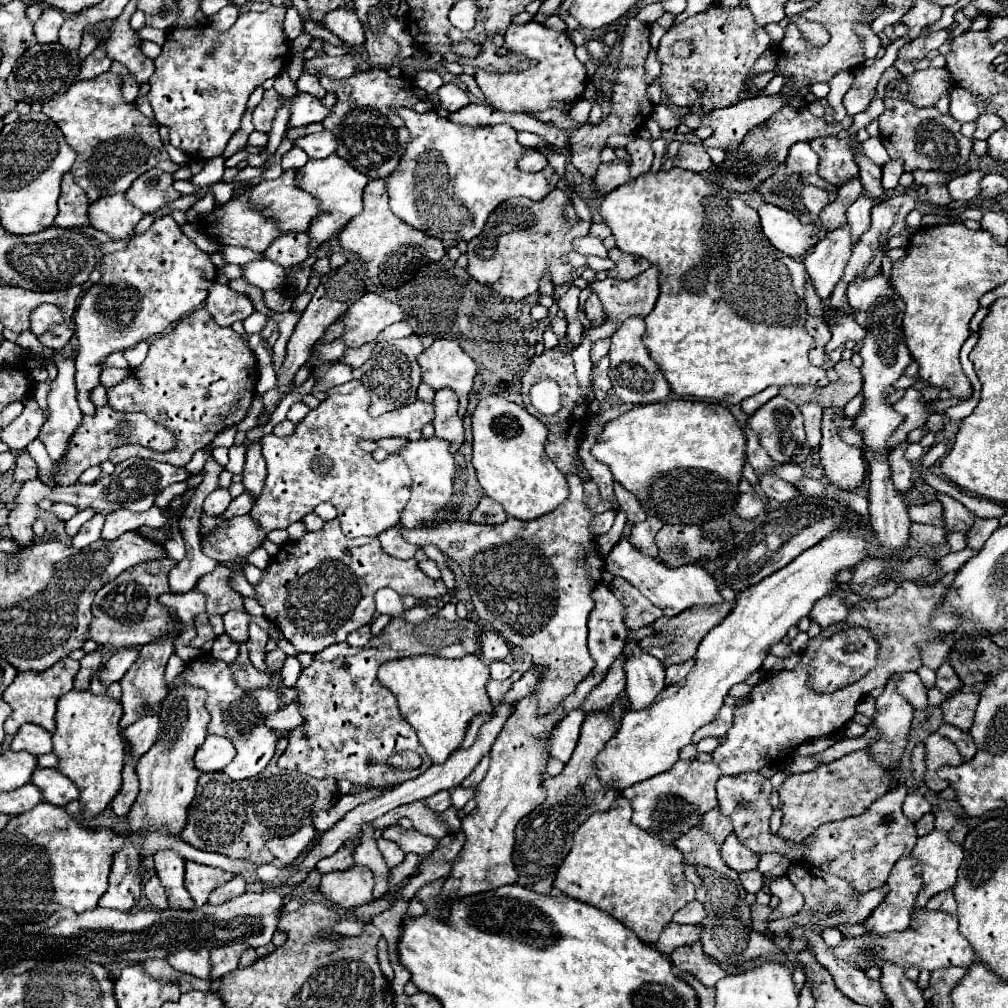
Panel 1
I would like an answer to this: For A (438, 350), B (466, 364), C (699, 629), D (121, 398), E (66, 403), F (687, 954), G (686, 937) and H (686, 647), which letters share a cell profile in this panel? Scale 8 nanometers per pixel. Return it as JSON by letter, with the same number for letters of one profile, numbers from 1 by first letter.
{"A":1,"B":1,"C":2,"D":3,"E":4,"F":5,"G":6,"H":2}

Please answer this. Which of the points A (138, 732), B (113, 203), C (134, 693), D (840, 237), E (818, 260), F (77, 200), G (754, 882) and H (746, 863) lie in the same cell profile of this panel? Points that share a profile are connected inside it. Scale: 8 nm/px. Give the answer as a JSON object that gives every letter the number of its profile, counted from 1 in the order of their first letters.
{"A":1,"B":2,"C":3,"D":4,"E":4,"F":5,"G":6,"H":7}

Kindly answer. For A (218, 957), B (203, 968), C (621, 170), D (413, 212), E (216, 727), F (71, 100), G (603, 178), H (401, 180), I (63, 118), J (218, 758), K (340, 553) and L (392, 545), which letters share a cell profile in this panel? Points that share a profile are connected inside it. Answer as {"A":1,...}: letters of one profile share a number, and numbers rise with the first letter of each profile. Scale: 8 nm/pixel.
{"A":1,"B":2,"C":3,"D":4,"E":5,"F":6,"G":3,"H":4,"I":6,"J":7,"K":8,"L":9}

